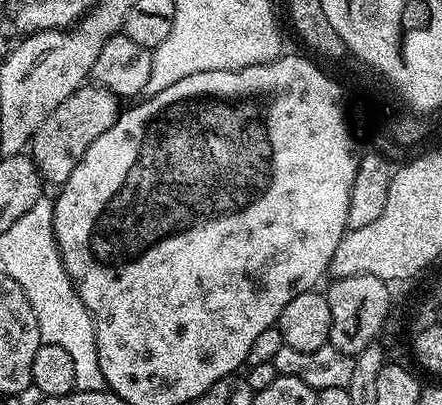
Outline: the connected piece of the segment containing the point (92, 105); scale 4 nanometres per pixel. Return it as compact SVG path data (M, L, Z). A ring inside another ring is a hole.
M84 84L77 92L73 92L73 96L61 100L61 104L57 104L57 108L53 108L49 116L45 116L45 124L37 128L29 147L31 158L44 183L62 184L69 180L73 168L77 168L81 156L85 156L89 144L93 144L93 140L97 140L101 132L109 132L120 113L120 99L112 90L98 84Z

